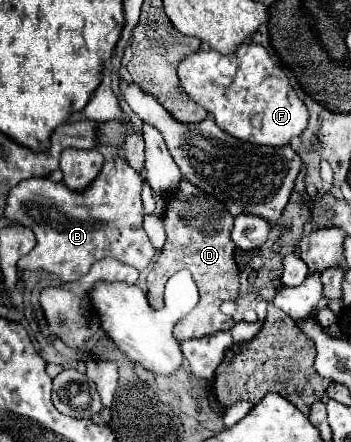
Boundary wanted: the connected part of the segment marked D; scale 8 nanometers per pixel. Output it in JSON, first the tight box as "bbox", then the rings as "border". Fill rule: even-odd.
{"bbox":[147,180,241,342],"border":[[[183,180],[183,188],[181,188],[179,196],[171,198],[167,202],[163,224],[165,224],[165,232],[167,232],[167,242],[147,276],[149,304],[153,308],[161,308],[165,282],[177,270],[185,268],[193,274],[193,280],[201,294],[201,300],[193,308],[193,312],[187,314],[175,326],[177,340],[183,342],[183,340],[191,340],[191,338],[203,338],[209,334],[217,334],[221,330],[231,330],[235,326],[235,320],[225,316],[219,310],[219,306],[225,300],[237,300],[239,286],[241,286],[241,282],[239,282],[241,272],[233,258],[233,254],[235,254],[235,244],[231,240],[233,216],[227,212],[227,208],[219,200],[215,200],[213,196],[195,188],[193,184],[187,184],[187,180]]]}

